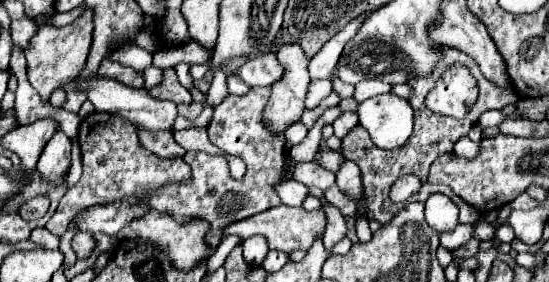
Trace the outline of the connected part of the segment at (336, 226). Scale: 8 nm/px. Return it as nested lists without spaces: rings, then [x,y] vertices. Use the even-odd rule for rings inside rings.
[[[325,204],[323,206],[325,210],[325,216],[327,216],[327,226],[325,226],[325,234],[323,234],[323,244],[325,244],[325,250],[327,250],[327,256],[333,254],[333,246],[345,238],[347,234],[347,222],[345,222],[345,216],[339,212],[337,206],[333,204]]]

